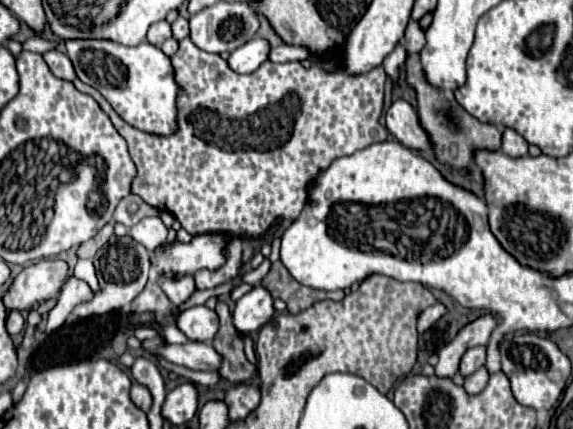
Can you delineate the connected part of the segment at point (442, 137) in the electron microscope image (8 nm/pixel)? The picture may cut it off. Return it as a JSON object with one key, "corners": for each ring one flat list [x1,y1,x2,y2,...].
{"corners":[[413,55,407,59,405,65,405,81,415,89,417,93,417,115,419,115,419,123,425,129,425,133,429,135,429,141,433,145,435,157,449,165,451,169,459,169,459,171,467,171,469,165,473,163,473,153,477,149,487,149,487,151,497,151,501,149,501,131,495,125,489,123,481,123,475,117,471,117,453,97,453,91,441,91,431,87,421,71,421,63,419,63,419,55]]}

